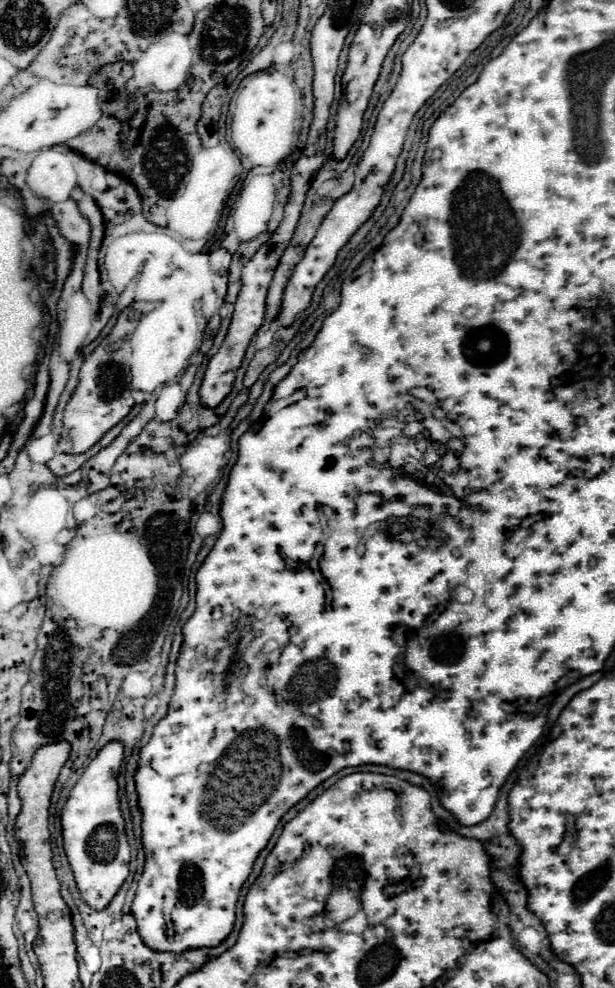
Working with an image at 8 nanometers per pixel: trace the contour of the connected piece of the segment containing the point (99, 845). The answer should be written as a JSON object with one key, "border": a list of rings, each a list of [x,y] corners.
{"border":[[[105,744],[73,786],[61,810],[63,848],[71,864],[81,898],[95,910],[107,908],[129,874],[129,844],[119,810],[117,772],[123,762],[121,744]]]}

